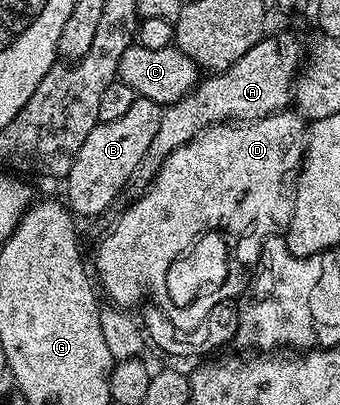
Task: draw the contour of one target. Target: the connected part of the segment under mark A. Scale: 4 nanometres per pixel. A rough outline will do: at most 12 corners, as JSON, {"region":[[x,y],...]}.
{"region":[[265,37],[160,112],[134,176],[147,188],[215,123],[293,102],[300,43]]}

